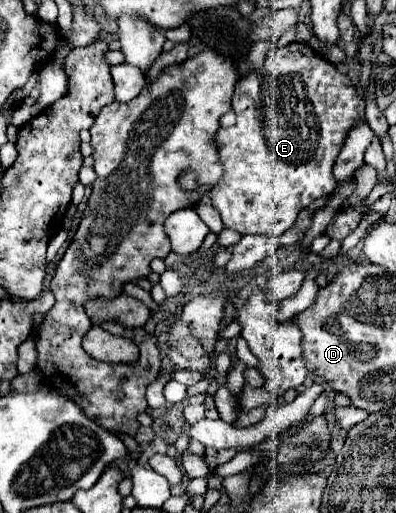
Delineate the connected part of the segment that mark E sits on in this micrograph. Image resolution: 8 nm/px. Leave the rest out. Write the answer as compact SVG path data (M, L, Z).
M291 42L267 54L263 70L249 72L235 84L233 110L237 122L231 128L219 128L215 146L225 166L221 182L211 190L211 206L219 210L225 228L239 234L281 236L289 230L297 214L313 200L329 196L339 186L333 178L333 166L341 152L349 128L363 118L365 100L357 94L347 74L341 74L329 60L303 42Z

